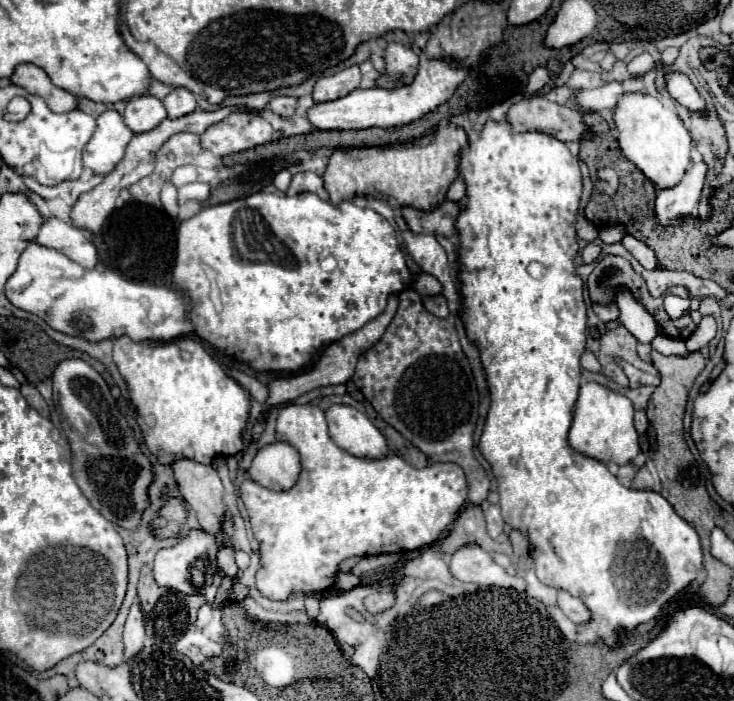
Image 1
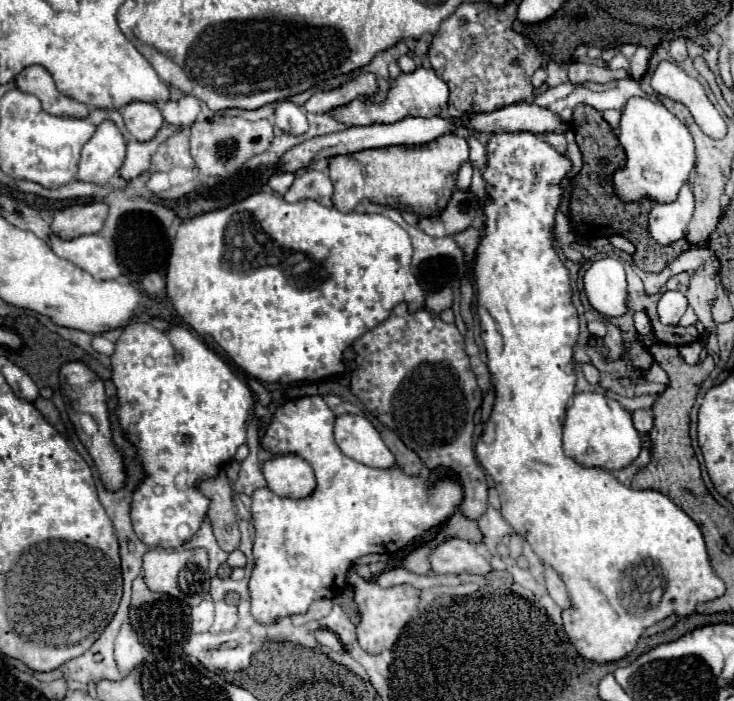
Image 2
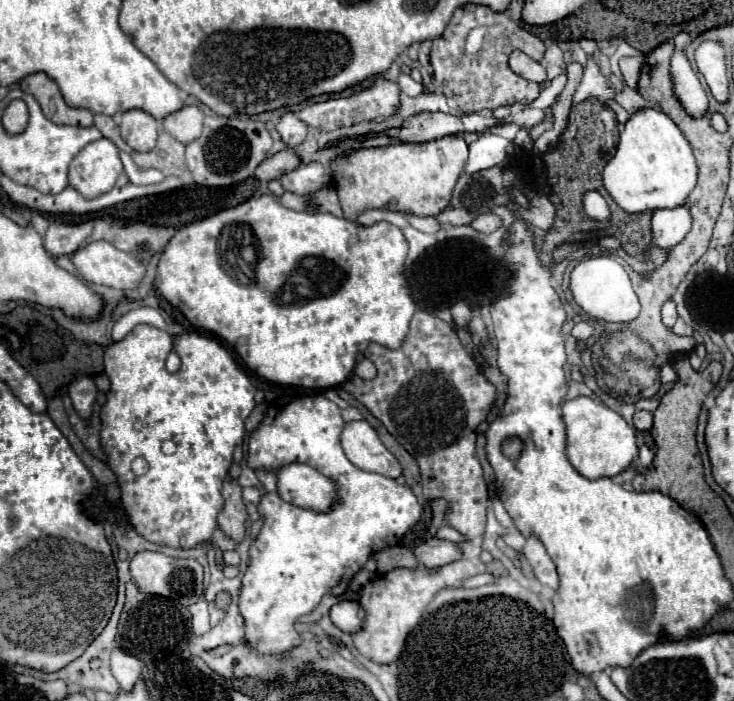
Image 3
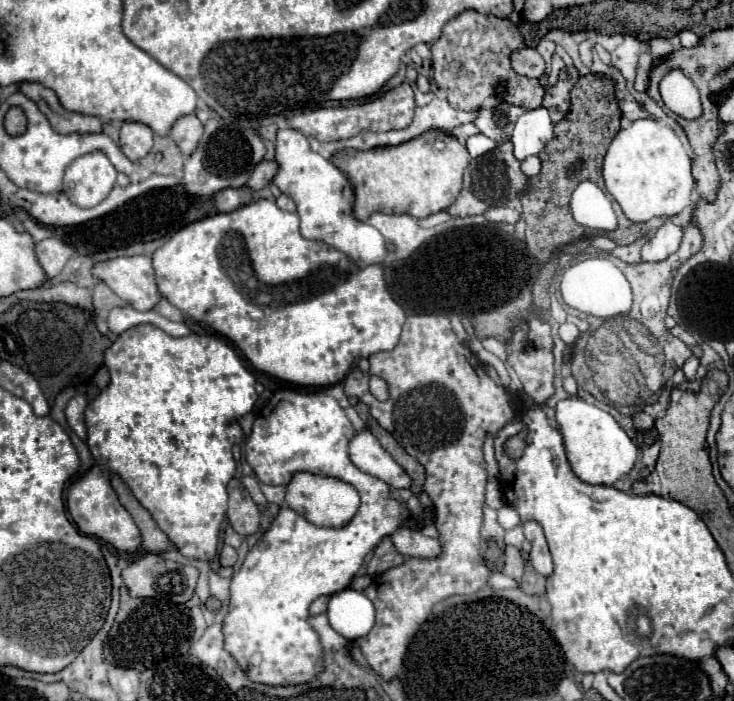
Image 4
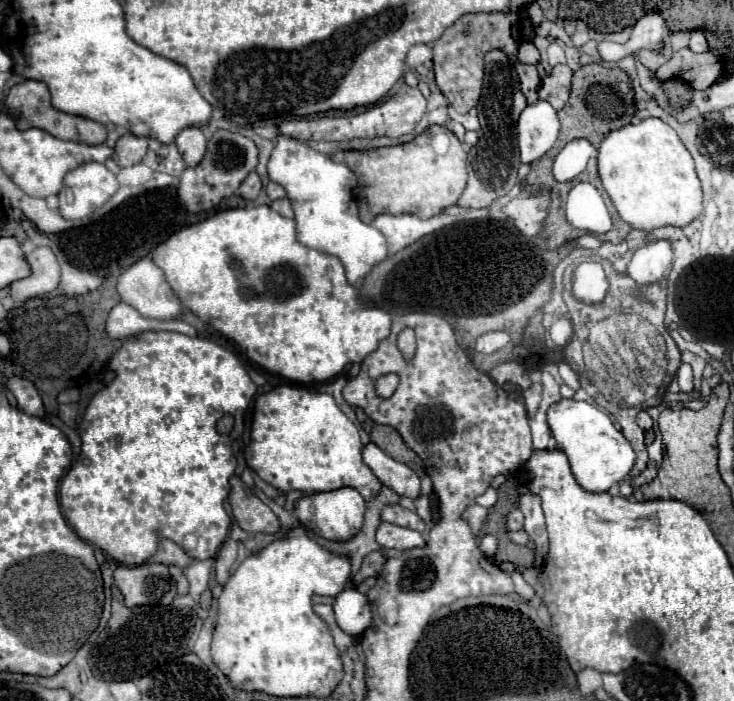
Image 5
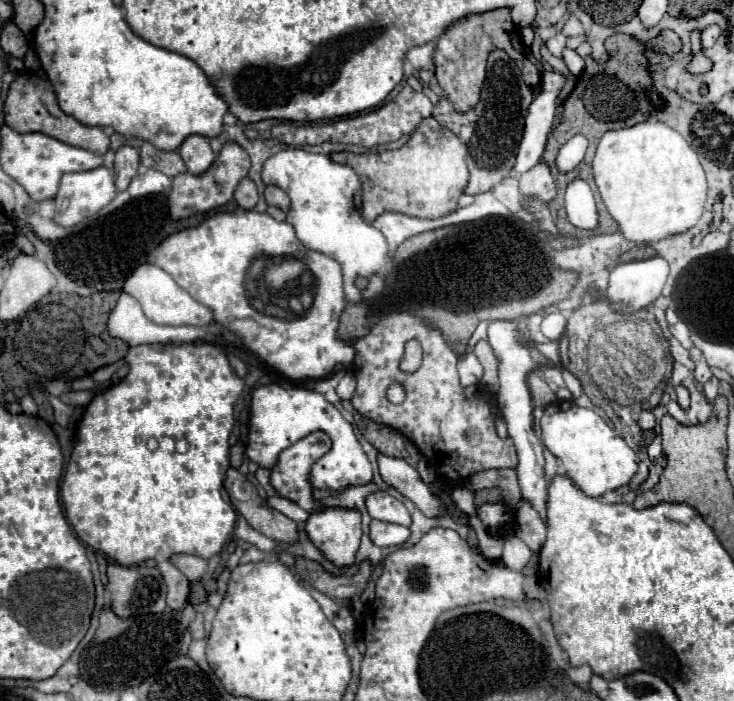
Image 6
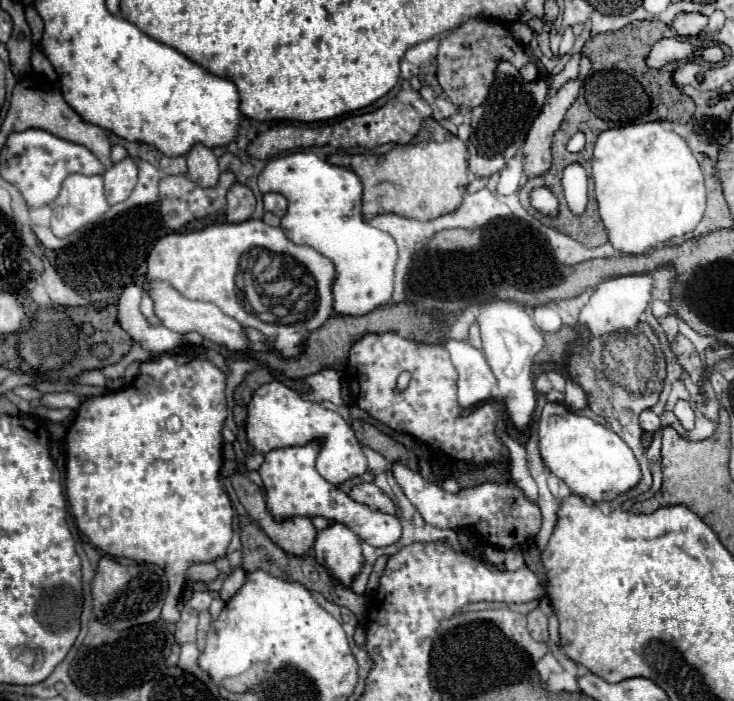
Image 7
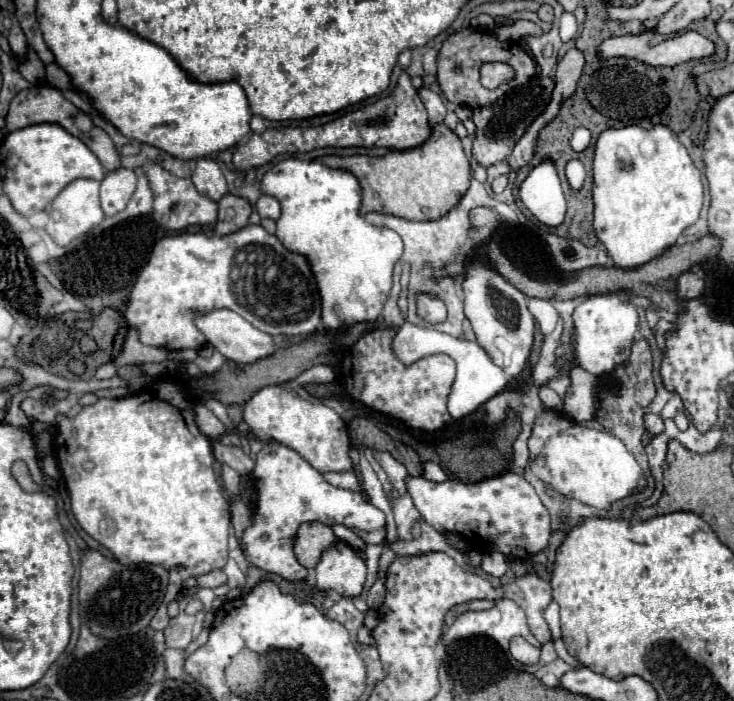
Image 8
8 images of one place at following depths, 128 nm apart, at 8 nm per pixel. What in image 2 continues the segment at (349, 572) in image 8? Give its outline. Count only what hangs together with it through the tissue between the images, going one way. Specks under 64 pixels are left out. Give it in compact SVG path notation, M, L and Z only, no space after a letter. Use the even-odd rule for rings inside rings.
M274 456L264 468L268 488L282 498L308 498L316 490L316 478L312 466L298 456Z

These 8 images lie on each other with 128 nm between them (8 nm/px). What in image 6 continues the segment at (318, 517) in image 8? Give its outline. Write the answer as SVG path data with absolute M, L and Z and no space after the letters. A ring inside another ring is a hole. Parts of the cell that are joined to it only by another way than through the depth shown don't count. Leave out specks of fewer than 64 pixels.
M312 432L312 434L308 434L306 438L302 438L302 440L298 440L296 444L292 444L290 448L282 450L280 456L278 456L278 460L276 460L276 464L274 464L274 468L270 470L270 484L272 484L272 488L278 492L278 496L282 496L282 498L286 498L286 500L290 500L290 502L302 506L302 508L308 510L308 512L324 510L326 506L320 504L320 502L312 496L314 486L310 484L310 470L312 470L312 464L314 464L320 456L324 456L328 450L330 450L330 438L328 438L324 432ZM382 520L370 522L370 540L376 546L402 546L410 536L410 530L400 524L390 524Z

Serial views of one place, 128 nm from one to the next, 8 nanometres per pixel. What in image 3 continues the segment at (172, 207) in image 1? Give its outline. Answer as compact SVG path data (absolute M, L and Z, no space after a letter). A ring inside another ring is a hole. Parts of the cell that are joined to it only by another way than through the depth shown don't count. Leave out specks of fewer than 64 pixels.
M124 152L124 172L128 174L130 182L132 184L156 184L156 182L162 182L164 180L164 174L160 170L154 170L154 168L148 168L148 170L140 170L134 160L132 160L132 154Z

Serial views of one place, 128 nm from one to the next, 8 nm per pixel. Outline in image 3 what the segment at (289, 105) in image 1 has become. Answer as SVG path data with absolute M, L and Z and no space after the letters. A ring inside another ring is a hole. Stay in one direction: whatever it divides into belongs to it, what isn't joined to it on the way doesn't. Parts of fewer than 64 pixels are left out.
M288 112L288 114L284 114L284 116L280 118L280 122L276 124L276 130L278 130L278 134L282 136L282 142L284 142L286 146L294 148L294 146L300 146L300 144L304 142L306 132L308 132L308 126L306 126L296 114Z

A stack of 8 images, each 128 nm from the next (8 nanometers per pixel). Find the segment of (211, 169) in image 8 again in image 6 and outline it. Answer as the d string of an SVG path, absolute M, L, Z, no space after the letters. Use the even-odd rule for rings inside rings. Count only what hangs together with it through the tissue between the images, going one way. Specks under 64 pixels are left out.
M188 136L178 152L180 152L180 156L184 158L184 162L188 166L188 172L196 174L196 176L204 174L216 158L204 136Z

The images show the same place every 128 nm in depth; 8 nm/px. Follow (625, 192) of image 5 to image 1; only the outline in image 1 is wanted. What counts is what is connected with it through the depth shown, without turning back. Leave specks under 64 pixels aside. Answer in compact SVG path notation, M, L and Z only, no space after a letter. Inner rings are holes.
M624 94L616 104L614 122L620 150L656 188L672 188L682 180L690 166L692 140L674 110L648 94Z

